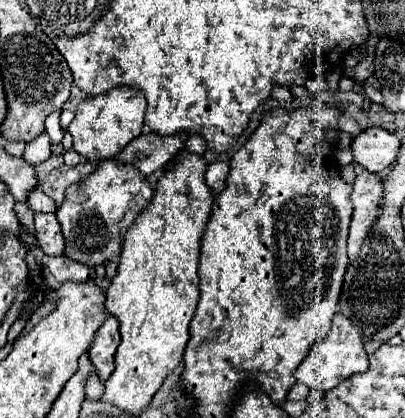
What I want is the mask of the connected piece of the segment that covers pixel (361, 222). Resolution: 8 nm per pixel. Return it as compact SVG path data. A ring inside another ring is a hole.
M352 163L352 167L356 173L356 181L352 187L352 197L350 197L354 203L350 237L348 237L348 261L350 263L356 259L360 245L366 239L366 233L376 219L376 209L378 209L380 197L382 197L382 183L380 183L378 175L366 171L358 163Z

